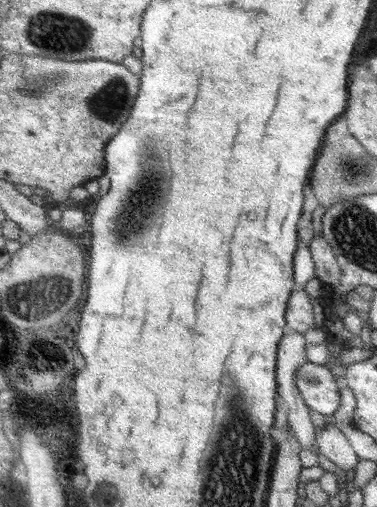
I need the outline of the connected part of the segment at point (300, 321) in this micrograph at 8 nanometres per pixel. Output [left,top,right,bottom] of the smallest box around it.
[288,290,320,334]

